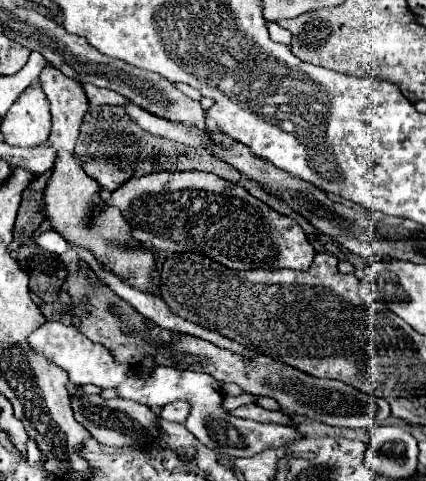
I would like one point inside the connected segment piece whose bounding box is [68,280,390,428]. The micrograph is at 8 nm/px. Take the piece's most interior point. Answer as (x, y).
(101, 317)

